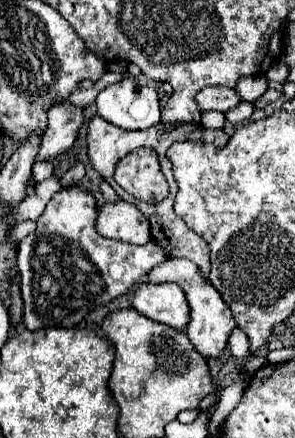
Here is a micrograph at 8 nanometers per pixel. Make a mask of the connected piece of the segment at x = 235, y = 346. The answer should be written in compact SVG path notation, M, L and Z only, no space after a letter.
M236 328L236 330L232 332L230 340L228 340L228 346L230 346L232 356L234 356L234 358L238 358L238 360L242 360L242 358L246 358L246 356L248 356L250 340L248 340L248 336L246 336L240 328Z

